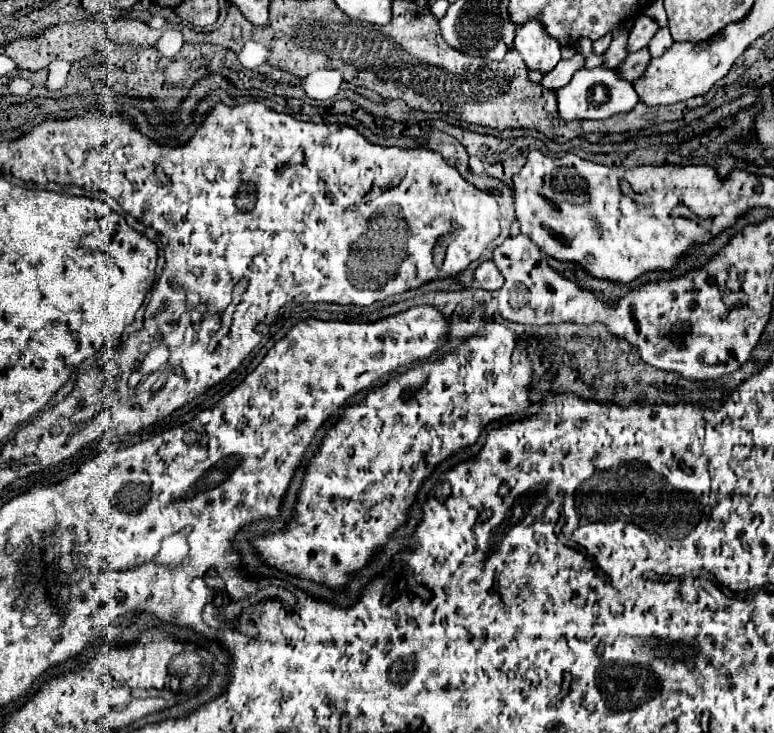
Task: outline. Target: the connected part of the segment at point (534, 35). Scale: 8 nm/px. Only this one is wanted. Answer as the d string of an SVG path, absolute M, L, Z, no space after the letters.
M537 20L517 26L513 48L521 54L529 70L539 70L543 74L551 72L561 60L559 44L551 36L545 36L545 28L541 28Z

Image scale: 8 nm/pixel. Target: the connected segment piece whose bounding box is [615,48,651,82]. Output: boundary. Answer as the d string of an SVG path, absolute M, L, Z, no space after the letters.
M643 48L639 52L629 54L625 58L625 62L619 68L615 68L615 70L619 70L619 74L625 76L625 80L633 82L633 80L637 80L637 76L641 76L641 72L645 70L645 64L649 64L649 60L651 60L651 56L649 56L647 48Z

